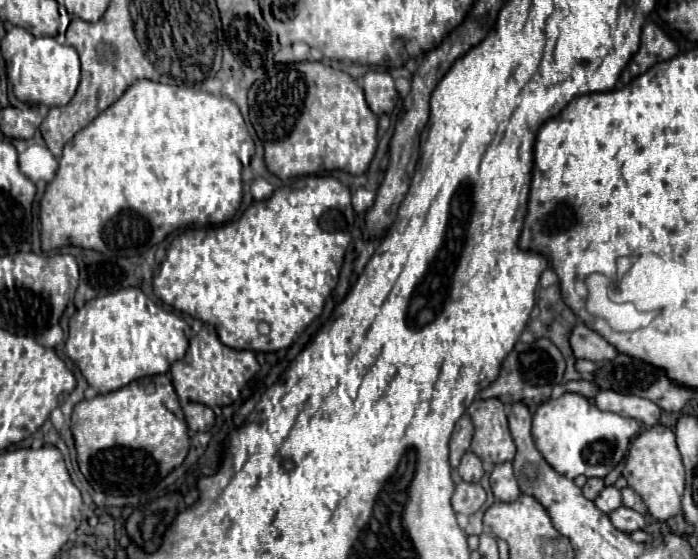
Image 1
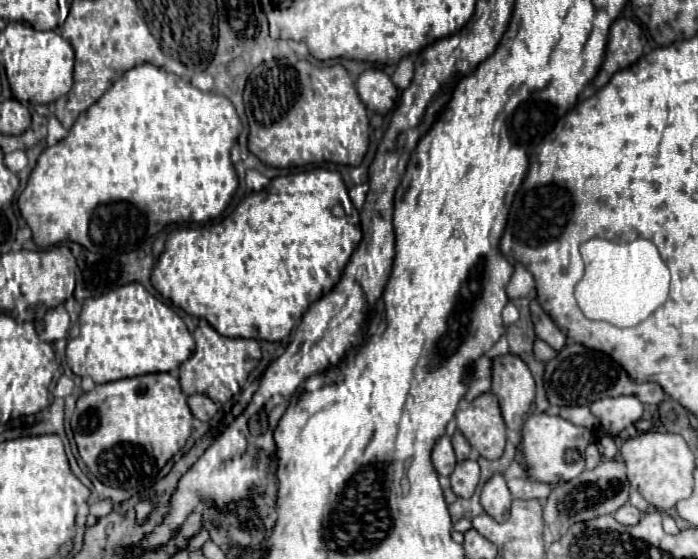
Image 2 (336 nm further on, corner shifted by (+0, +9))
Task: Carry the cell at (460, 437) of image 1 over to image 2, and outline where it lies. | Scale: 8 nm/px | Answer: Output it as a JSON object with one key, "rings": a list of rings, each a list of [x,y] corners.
{"rings":[[[443,435],[435,447],[433,447],[433,465],[435,465],[435,471],[443,477],[449,477],[455,469],[455,453],[453,453],[453,447],[451,447],[451,437],[449,435]]]}

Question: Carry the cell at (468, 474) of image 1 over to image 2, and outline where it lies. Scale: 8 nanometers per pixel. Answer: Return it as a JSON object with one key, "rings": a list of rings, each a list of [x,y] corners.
{"rings":[[[459,431],[451,437],[451,441],[453,441],[453,449],[455,449],[455,455],[457,455],[457,461],[469,459],[469,455],[471,455],[471,445],[465,441],[465,437],[463,437]]]}

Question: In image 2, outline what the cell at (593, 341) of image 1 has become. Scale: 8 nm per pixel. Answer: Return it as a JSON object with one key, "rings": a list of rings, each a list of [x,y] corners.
{"rings":[[[531,301],[531,319],[535,325],[535,333],[541,341],[549,343],[557,351],[561,351],[565,347],[565,343],[567,343],[565,333],[559,331],[559,327],[551,321],[551,317],[541,309],[541,305],[537,301]]]}

